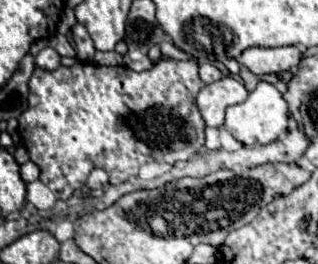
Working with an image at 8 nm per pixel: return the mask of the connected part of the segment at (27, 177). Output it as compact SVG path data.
M28 161L28 163L24 163L24 165L20 167L20 177L22 177L26 183L36 181L38 175L40 175L40 169L38 169L38 165L34 165L32 161Z

